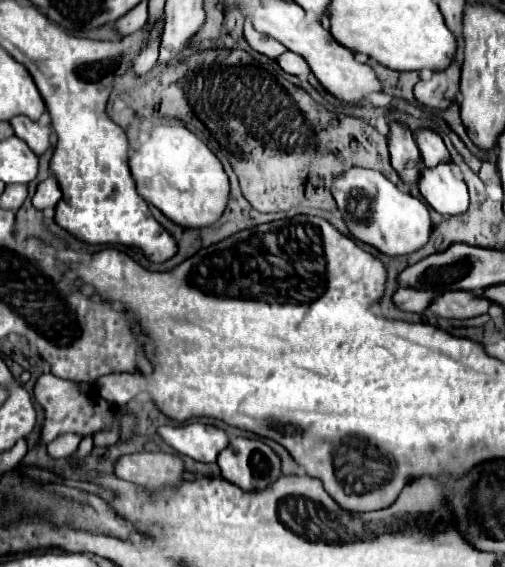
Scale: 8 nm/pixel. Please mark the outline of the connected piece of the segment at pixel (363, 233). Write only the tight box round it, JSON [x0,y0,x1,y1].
[332,168,432,256]

